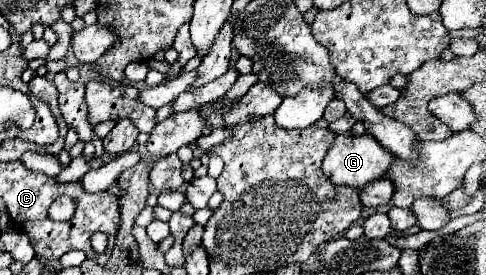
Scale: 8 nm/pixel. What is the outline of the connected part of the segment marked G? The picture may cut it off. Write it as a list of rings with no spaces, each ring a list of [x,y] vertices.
[[[338,134],[334,144],[330,146],[330,152],[326,152],[324,156],[322,170],[332,184],[348,186],[360,192],[366,184],[374,180],[382,180],[388,174],[392,162],[394,162],[394,156],[390,156],[390,152],[386,152],[370,134],[362,134],[362,136]]]

